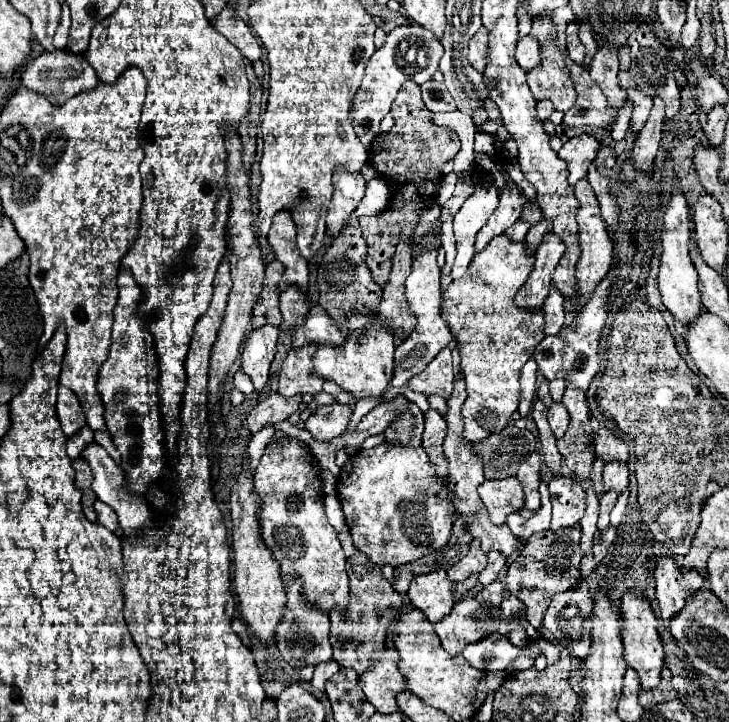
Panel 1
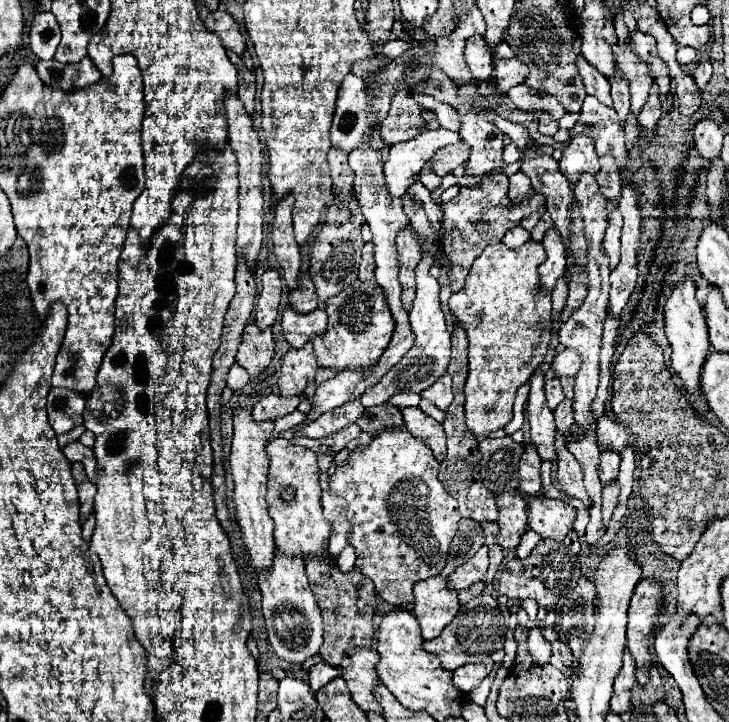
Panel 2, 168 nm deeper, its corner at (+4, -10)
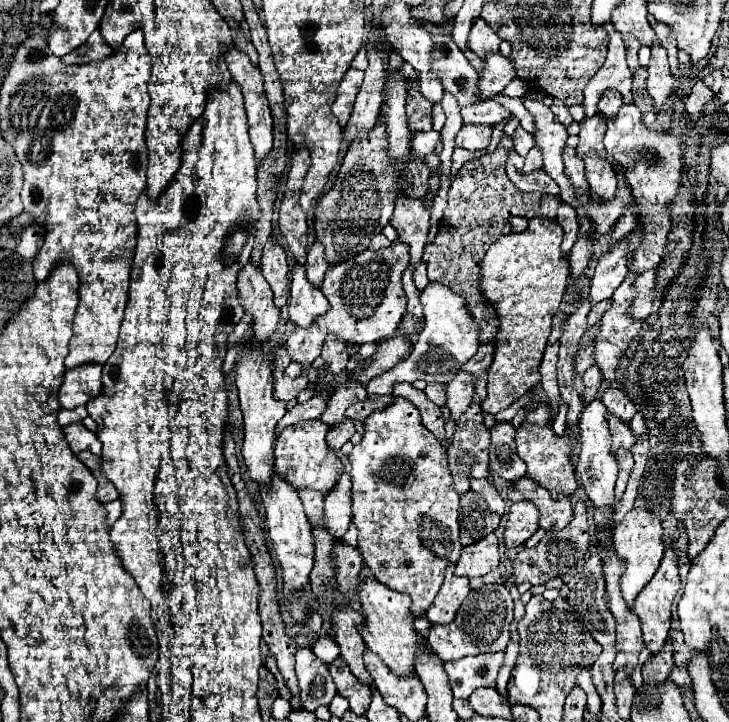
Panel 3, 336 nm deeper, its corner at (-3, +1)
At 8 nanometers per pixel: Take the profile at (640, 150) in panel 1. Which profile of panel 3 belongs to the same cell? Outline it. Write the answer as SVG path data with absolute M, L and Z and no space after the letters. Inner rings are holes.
M653 42L651 46L651 60L647 64L647 70L649 70L649 78L647 78L649 96L655 100L655 108L661 108L673 90L675 78L669 70L667 50L659 42Z

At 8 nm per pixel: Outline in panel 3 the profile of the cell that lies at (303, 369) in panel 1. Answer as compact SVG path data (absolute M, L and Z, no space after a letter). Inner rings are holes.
M317 324L307 328L295 328L287 338L287 350L291 354L291 360L299 362L303 368L309 368L311 362L321 354L325 336L327 332Z

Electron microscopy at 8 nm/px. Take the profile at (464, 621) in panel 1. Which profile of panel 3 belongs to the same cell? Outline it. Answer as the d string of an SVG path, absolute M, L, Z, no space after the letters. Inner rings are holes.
M489 584L481 590L471 590L463 600L455 620L447 626L433 624L427 636L429 648L443 660L459 660L483 652L501 652L509 642L509 624L513 622L513 598L503 584Z

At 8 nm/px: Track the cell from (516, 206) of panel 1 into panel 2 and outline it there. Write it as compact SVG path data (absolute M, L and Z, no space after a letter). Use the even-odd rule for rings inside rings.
M518 171L510 177L510 189L508 189L508 199L510 199L510 205L520 205L524 201L524 197L528 195L530 191L530 179Z

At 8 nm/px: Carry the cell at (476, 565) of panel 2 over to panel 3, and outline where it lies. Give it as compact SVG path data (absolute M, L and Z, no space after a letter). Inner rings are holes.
M489 534L481 538L477 544L469 544L463 548L461 558L455 566L455 574L475 578L475 576L485 576L497 566L499 566L497 536Z

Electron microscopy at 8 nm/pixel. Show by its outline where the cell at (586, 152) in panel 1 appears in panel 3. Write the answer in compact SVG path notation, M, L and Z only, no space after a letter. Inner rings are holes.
M591 116L581 120L581 132L579 132L579 146L577 154L585 156L589 150L595 150L601 158L607 156L605 146L603 146L603 136L607 130L607 122L601 116Z

